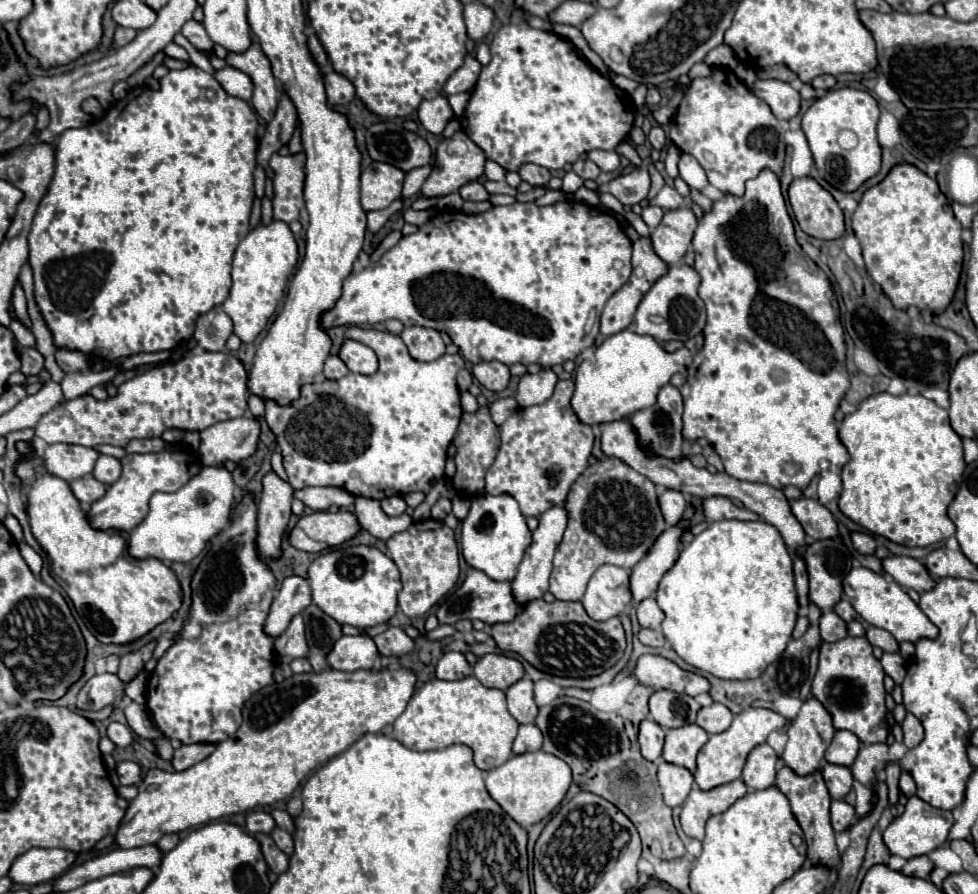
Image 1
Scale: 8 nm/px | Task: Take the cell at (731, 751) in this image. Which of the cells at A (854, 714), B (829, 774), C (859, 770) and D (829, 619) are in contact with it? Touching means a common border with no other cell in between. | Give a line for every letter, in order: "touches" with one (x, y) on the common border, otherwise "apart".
A: apart
B: apart
C: apart
D: apart

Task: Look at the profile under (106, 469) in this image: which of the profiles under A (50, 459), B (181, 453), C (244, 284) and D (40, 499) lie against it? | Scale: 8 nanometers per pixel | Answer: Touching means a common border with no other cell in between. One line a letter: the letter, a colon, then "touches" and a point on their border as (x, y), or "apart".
A: touches (94, 464)
B: touches (119, 476)
C: apart
D: apart

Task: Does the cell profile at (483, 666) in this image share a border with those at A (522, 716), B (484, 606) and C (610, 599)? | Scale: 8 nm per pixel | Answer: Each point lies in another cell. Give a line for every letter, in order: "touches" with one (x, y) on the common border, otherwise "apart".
A: touches (514, 682)
B: apart
C: apart

